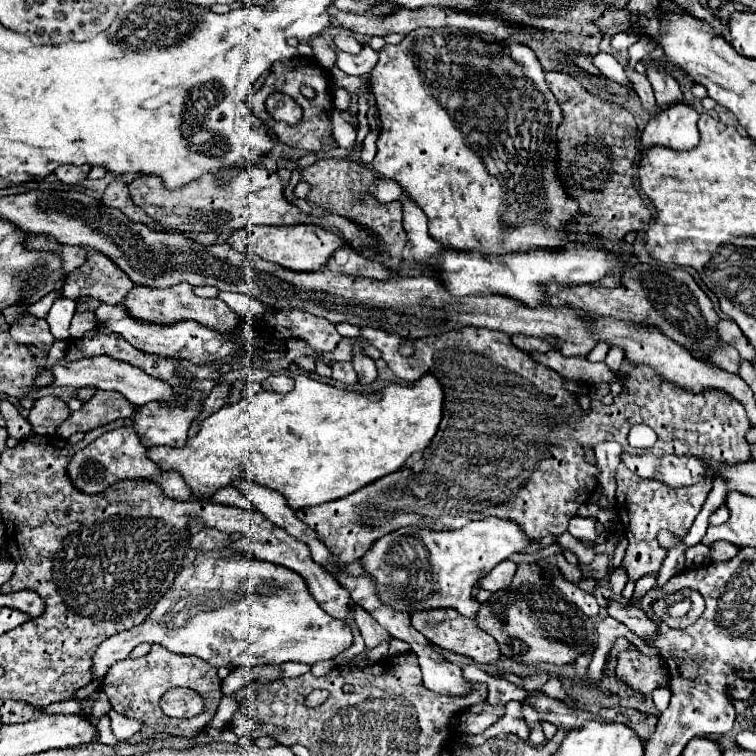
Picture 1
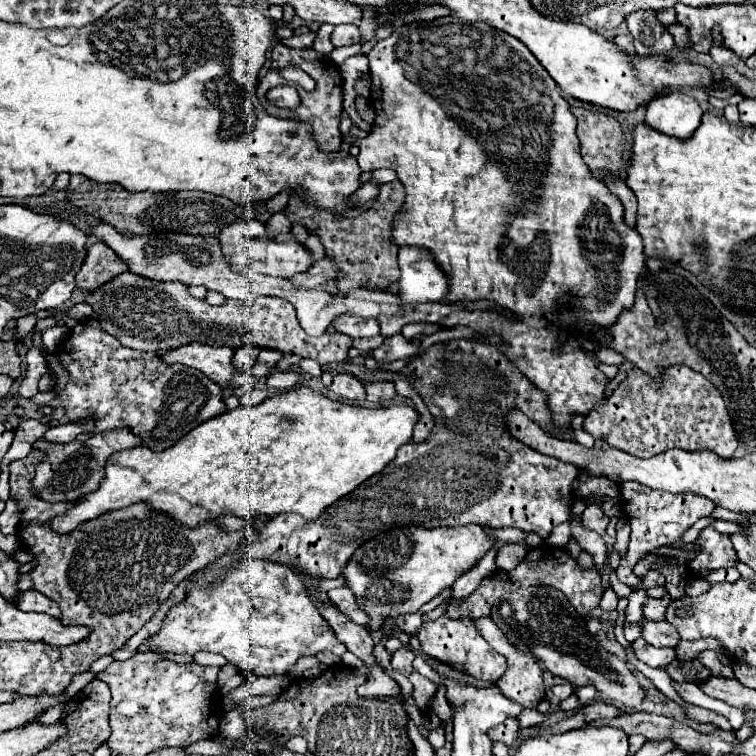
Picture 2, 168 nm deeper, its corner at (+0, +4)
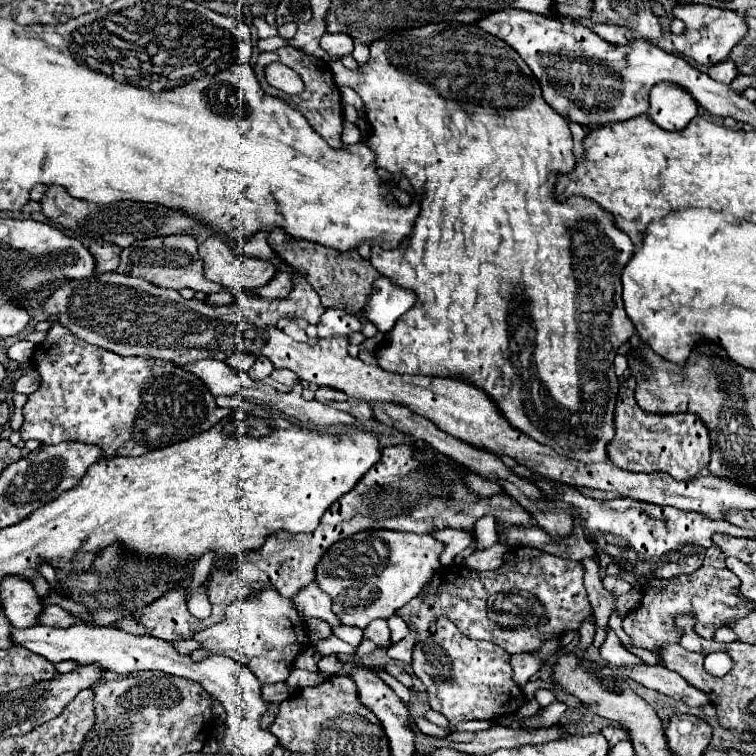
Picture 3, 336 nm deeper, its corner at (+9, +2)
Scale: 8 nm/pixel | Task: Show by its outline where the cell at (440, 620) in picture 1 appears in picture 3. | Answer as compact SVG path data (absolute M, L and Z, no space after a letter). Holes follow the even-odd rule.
M439 618L435 622L435 632L425 642L417 644L417 648L413 650L413 672L425 684L431 710L443 714L453 724L465 720L491 720L515 714L525 704L523 690L513 682L509 654L493 642L479 642L463 636L449 618Z

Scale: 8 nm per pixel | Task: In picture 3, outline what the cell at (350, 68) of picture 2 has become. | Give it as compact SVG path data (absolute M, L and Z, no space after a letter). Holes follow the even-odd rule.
M345 122L345 126L343 126L343 142L345 144L355 144L355 142L359 142L361 140L361 132L359 132L359 128L357 128L357 124L351 124L351 122Z

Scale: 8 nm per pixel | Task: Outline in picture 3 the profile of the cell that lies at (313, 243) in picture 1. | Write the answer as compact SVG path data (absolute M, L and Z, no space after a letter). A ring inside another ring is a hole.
M211 234L201 246L199 246L199 258L203 260L203 274L207 280L231 290L233 294L243 294L245 290L255 290L265 286L273 274L275 274L275 266L271 262L263 262L263 260L255 260L255 258L239 258L233 248L229 246L229 242L223 236L215 236Z

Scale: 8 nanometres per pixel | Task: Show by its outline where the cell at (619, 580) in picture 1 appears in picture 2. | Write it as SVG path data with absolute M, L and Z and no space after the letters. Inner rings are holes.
M608 586L608 588L604 590L602 600L600 600L600 608L602 608L602 610L614 610L616 606L618 606L618 596L616 596L616 592L612 590L612 586Z

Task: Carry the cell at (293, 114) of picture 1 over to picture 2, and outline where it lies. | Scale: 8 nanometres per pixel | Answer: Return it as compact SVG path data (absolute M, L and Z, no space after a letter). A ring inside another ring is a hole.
M276 86L266 94L266 100L278 108L298 108L300 98L294 86Z

